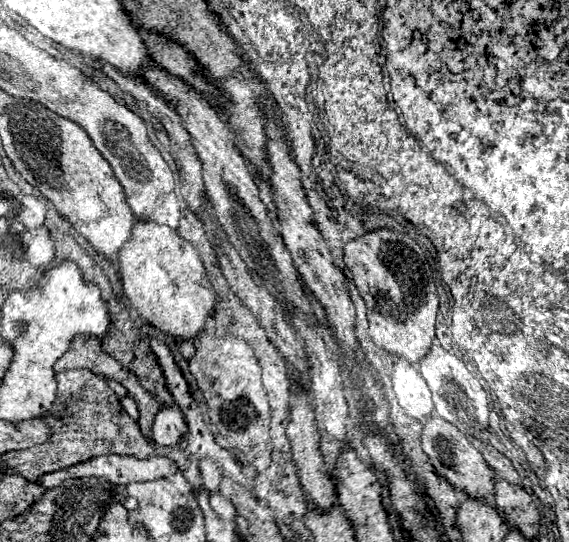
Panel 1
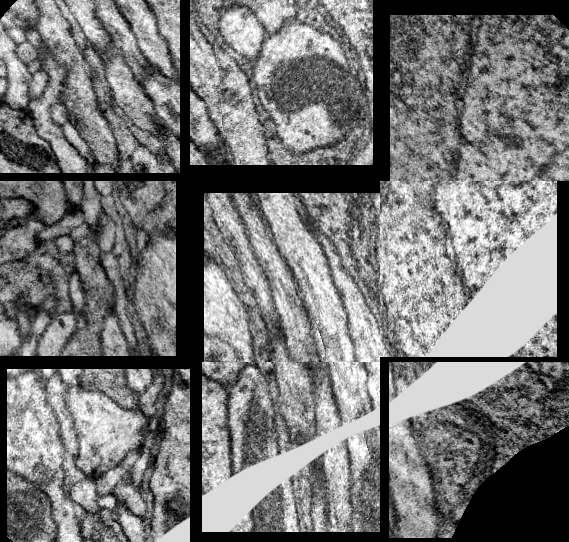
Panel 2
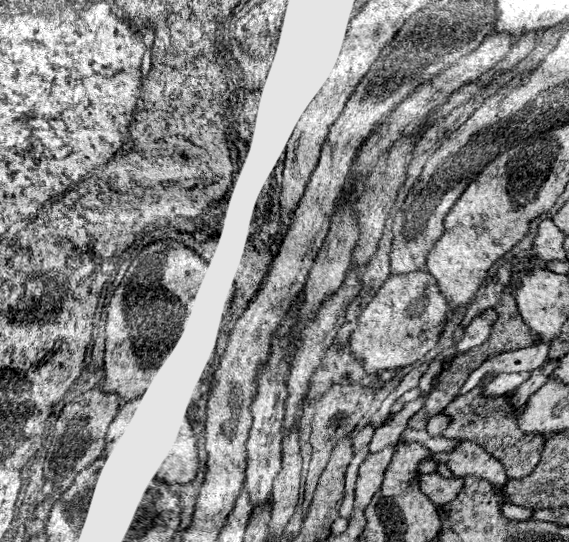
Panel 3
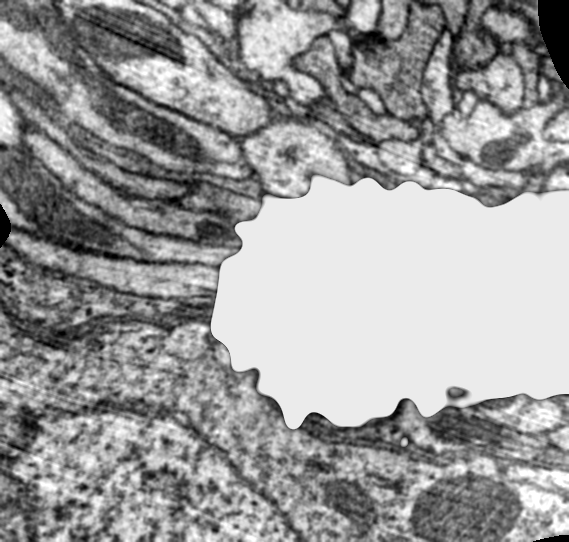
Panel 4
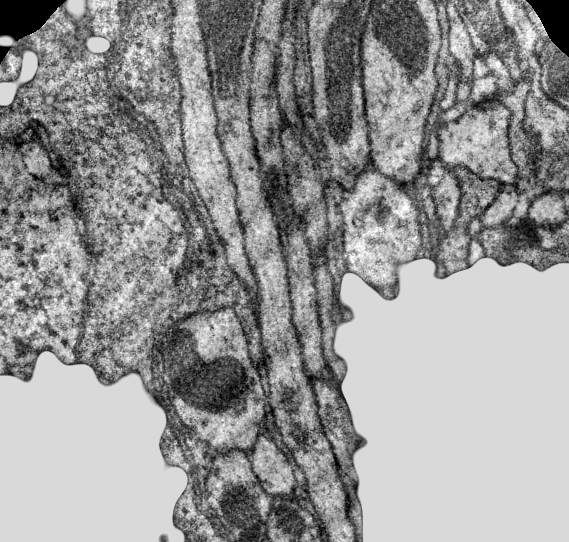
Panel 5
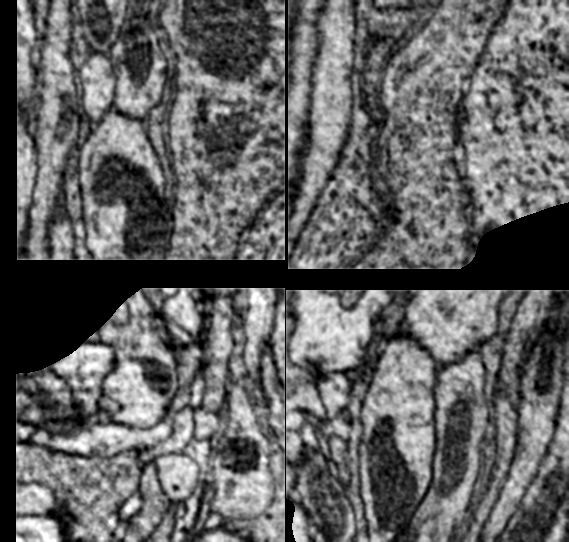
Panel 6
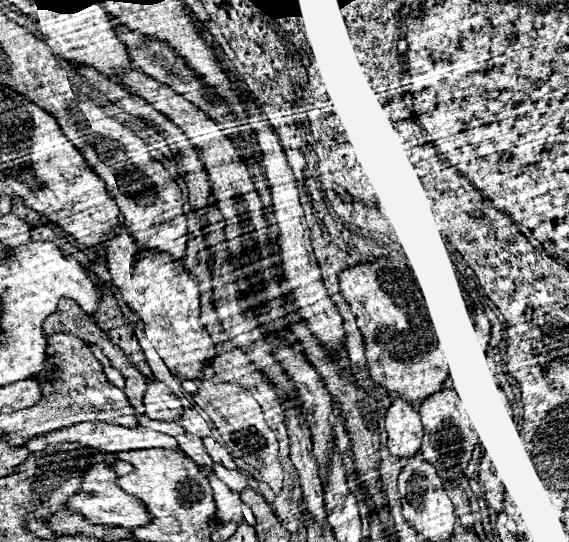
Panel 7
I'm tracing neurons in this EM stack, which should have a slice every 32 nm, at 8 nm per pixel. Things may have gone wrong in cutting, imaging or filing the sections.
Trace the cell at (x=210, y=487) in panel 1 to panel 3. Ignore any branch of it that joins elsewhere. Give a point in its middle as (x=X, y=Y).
(x=363, y=438)

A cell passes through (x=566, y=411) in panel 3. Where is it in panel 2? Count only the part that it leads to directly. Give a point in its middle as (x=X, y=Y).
(x=1, y=337)

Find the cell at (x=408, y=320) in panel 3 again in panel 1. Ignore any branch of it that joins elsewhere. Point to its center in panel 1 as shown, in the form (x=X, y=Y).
(x=165, y=279)

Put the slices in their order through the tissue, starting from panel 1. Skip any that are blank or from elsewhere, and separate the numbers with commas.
1, 7, 6, 4, 5, 2, 3

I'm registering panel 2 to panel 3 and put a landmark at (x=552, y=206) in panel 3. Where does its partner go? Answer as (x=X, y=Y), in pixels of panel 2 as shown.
(x=149, y=528)

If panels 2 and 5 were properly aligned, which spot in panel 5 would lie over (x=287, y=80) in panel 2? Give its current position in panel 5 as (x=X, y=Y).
(x=233, y=399)

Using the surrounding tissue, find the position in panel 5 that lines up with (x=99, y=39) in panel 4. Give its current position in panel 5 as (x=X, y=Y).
(x=385, y=12)

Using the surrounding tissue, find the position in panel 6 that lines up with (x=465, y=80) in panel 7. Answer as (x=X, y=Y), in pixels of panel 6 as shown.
(x=515, y=161)

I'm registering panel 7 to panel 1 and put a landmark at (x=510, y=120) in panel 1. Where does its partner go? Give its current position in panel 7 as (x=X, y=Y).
(x=531, y=135)

